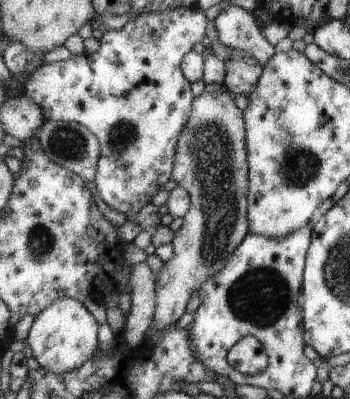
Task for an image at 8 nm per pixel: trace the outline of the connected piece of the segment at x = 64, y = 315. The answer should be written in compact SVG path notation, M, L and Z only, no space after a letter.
M63 297L53 301L34 318L26 341L39 366L55 374L71 373L96 354L99 348L99 324L82 302Z

